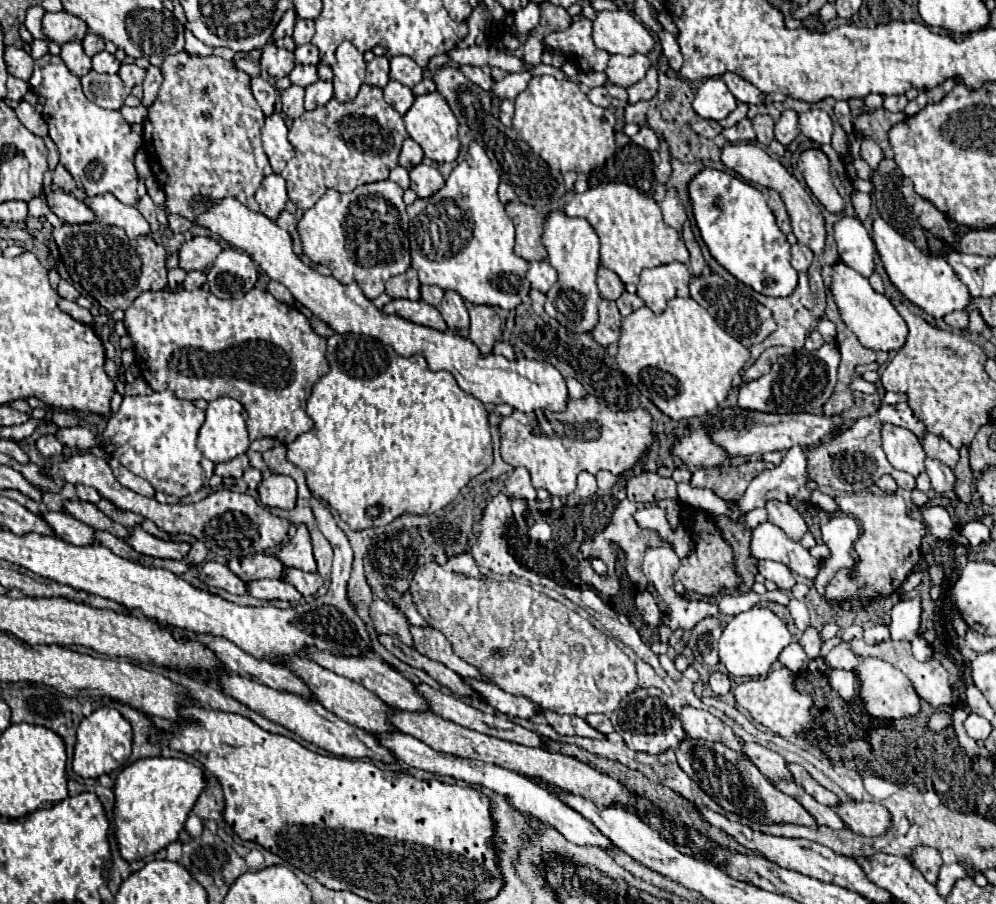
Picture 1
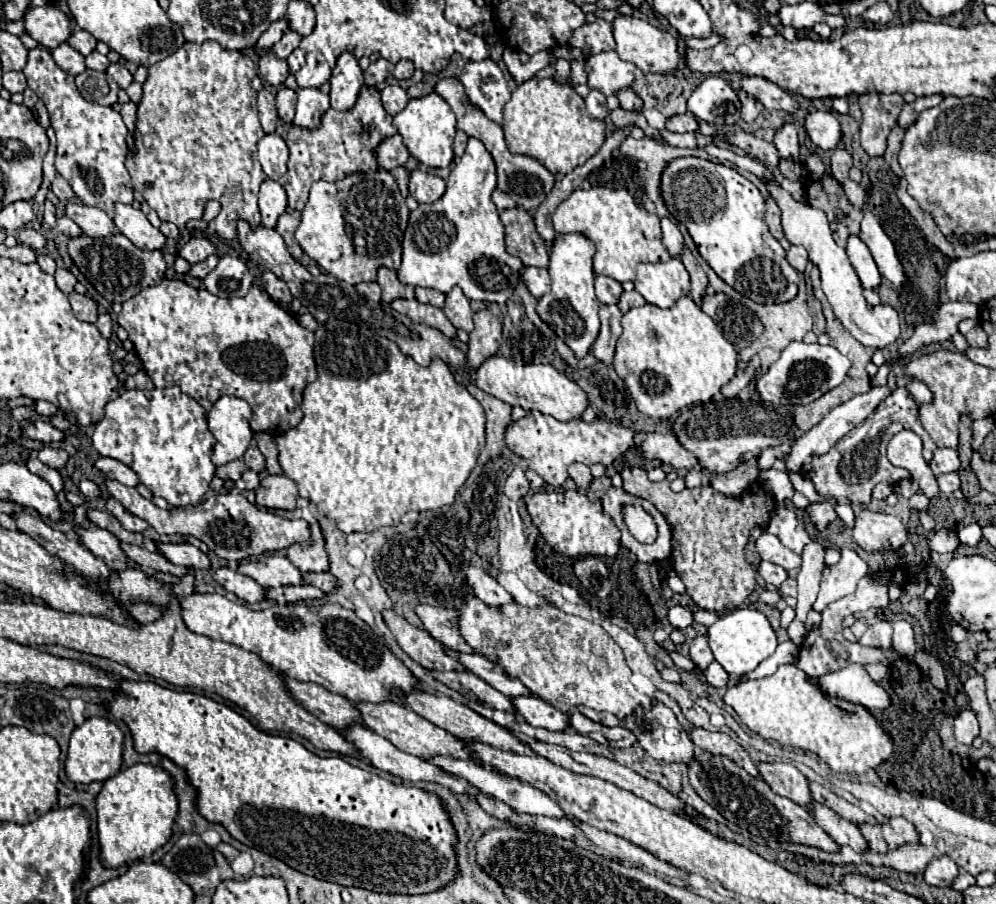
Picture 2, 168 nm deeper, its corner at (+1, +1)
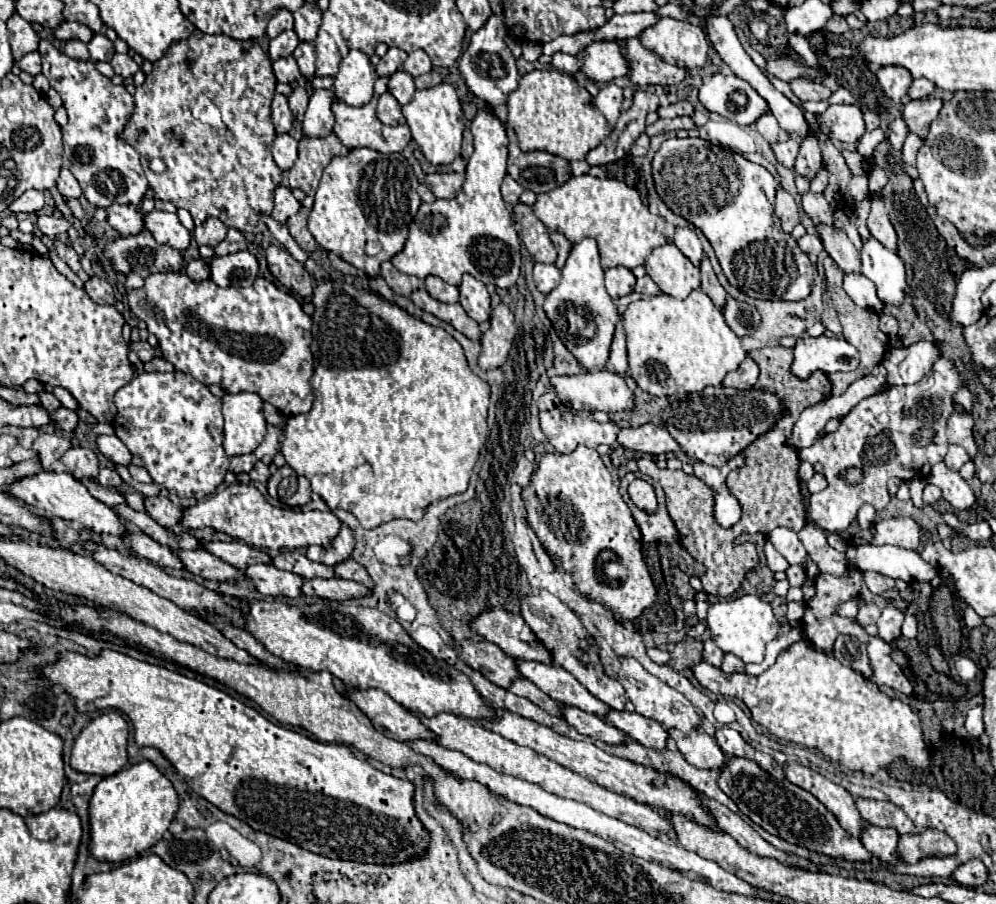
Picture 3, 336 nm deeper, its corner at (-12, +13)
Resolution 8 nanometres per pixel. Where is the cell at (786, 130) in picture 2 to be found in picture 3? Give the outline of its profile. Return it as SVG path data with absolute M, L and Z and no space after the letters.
M805 137L803 143L801 143L799 157L795 161L795 173L813 181L815 175L821 169L823 169L823 159L821 159L821 149L817 145L817 139L815 137Z

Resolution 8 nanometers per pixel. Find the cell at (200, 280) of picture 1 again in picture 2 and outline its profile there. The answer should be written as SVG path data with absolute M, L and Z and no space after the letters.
M210 255L206 261L200 261L200 263L192 265L190 271L188 271L188 275L198 277L198 279L204 279L204 277L216 267L216 263L218 263L218 257L216 257L216 255Z

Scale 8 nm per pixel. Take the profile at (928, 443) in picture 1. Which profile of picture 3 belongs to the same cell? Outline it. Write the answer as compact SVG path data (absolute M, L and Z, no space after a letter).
M949 445L949 451L945 455L945 465L951 469L951 471L959 471L963 467L963 463L969 461L969 455L963 447L959 445Z

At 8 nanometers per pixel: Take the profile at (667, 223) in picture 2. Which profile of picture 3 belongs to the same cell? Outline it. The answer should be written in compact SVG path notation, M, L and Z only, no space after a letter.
M677 227L673 243L679 247L679 251L681 251L695 267L699 267L699 263L701 263L701 259L703 259L703 247L701 247L701 241L699 241L699 237L695 235L695 231Z

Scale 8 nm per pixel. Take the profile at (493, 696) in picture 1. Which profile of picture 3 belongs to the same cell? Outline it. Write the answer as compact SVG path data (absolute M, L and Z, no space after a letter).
M565 705L563 707L563 717L571 727L575 727L579 733L583 733L583 735L587 735L595 741L603 741L607 745L621 745L621 743L627 741L623 731L619 731L617 727L605 723L601 717L585 713L577 707Z

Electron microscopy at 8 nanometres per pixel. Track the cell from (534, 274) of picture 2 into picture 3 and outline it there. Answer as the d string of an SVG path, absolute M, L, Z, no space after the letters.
M535 263L533 279L535 279L537 291L543 293L543 295L547 295L547 293L551 293L551 291L559 285L559 281L561 281L561 271L559 271L555 265Z

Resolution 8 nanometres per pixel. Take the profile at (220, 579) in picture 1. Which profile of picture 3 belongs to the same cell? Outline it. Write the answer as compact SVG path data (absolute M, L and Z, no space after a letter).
M251 565L247 571L247 577L253 581L253 585L257 587L259 593L263 595L271 595L271 597L299 597L303 595L301 587L303 587L303 577L289 573L289 571L281 571L273 565Z

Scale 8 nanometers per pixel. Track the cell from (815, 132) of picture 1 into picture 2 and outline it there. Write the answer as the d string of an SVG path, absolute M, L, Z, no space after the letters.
M810 111L804 127L806 127L810 141L824 151L834 149L840 143L840 137L842 137L840 123L828 111Z

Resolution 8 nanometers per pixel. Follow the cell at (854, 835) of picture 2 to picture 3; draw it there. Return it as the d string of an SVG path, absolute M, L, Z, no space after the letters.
M867 825L861 837L861 843L885 865L893 865L897 863L897 859L901 859L899 851L897 851L897 839L899 833L893 829L881 829L875 825Z

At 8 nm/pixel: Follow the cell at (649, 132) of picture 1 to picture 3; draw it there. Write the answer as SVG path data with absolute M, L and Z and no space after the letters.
M789 138L785 143L777 143L775 147L773 147L773 151L775 151L775 157L777 157L777 161L783 165L783 167L793 167L793 163L795 163L795 159L797 159L799 152L800 143L795 138Z

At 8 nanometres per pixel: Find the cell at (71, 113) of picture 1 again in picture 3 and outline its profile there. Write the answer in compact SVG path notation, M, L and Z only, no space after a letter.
M49 41L39 43L39 53L43 57L43 75L61 95L69 115L69 123L61 127L65 147L63 167L75 175L85 199L93 207L109 207L113 203L139 205L149 185L139 163L139 153L119 137L133 113L133 97L123 85L113 85L103 77L91 61L69 59Z

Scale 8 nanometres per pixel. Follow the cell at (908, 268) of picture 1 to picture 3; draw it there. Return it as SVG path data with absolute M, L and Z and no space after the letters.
M881 197L871 199L871 211L867 217L867 227L879 243L883 243L889 251L897 251L897 235L895 235L891 221L889 221L889 215L885 211Z

